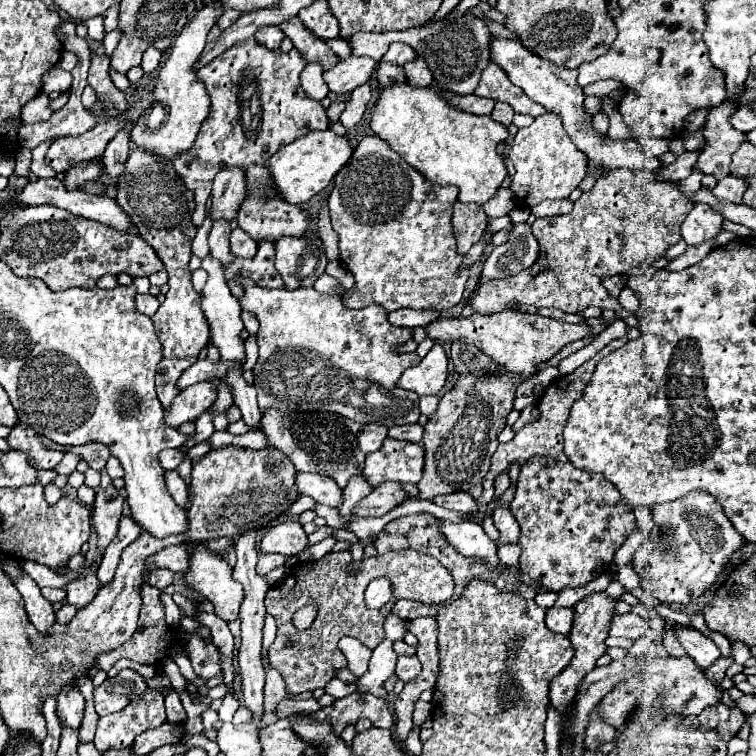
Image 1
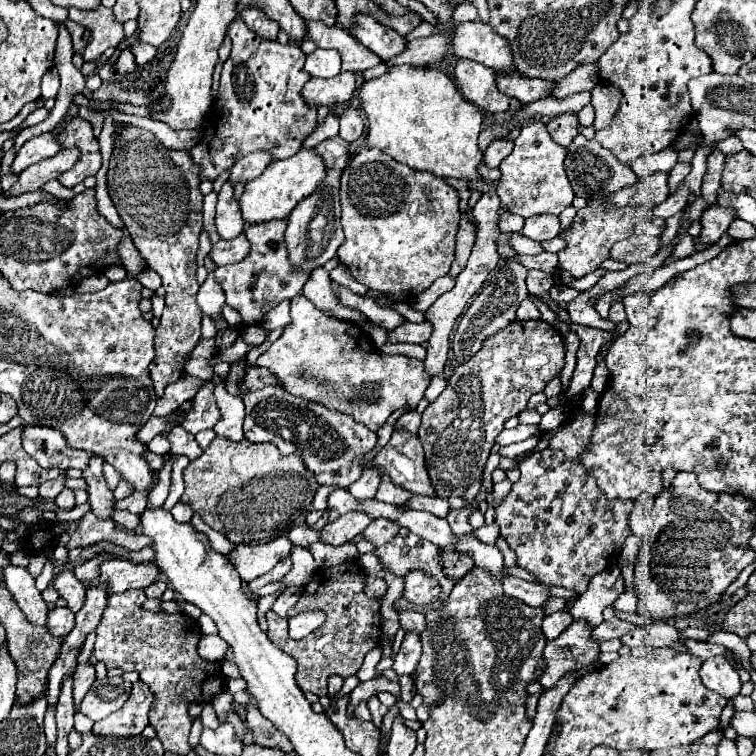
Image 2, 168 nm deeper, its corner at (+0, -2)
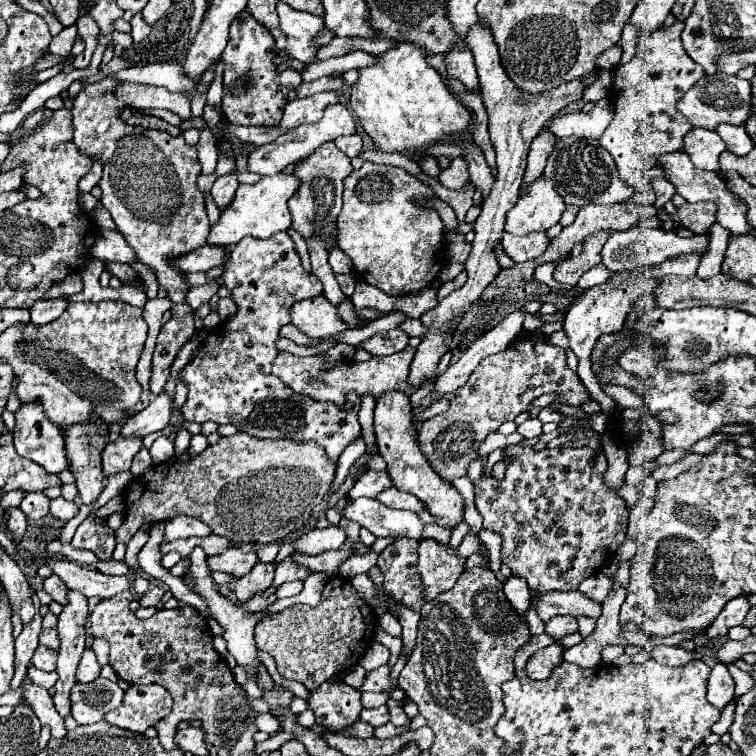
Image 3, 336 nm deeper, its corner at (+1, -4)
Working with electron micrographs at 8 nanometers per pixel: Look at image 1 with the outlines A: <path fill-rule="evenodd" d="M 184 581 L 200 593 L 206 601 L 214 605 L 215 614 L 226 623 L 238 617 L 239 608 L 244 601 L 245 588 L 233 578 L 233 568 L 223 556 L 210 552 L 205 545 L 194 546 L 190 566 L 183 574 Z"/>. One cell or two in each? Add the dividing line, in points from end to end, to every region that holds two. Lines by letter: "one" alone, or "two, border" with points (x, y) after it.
A: one

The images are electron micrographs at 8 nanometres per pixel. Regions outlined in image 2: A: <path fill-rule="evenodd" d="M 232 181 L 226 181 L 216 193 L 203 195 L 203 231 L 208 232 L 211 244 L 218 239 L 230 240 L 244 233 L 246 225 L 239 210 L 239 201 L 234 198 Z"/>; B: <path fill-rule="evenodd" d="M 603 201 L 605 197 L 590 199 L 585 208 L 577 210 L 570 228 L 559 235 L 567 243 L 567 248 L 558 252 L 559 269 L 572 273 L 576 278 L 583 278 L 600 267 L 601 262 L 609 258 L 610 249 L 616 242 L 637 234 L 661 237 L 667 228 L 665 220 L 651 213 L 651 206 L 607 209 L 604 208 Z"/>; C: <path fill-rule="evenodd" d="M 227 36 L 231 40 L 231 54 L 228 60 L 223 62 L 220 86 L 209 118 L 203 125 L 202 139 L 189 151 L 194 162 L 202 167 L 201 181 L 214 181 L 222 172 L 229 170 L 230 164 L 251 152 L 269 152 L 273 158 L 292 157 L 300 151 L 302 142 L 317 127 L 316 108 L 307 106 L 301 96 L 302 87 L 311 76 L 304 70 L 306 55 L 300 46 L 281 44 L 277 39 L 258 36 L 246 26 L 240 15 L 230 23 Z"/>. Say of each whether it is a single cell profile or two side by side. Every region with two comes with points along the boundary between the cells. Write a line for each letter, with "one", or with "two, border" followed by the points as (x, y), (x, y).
A: two, border (217, 193), (214, 208), (214, 225), (220, 237)
B: one
C: one

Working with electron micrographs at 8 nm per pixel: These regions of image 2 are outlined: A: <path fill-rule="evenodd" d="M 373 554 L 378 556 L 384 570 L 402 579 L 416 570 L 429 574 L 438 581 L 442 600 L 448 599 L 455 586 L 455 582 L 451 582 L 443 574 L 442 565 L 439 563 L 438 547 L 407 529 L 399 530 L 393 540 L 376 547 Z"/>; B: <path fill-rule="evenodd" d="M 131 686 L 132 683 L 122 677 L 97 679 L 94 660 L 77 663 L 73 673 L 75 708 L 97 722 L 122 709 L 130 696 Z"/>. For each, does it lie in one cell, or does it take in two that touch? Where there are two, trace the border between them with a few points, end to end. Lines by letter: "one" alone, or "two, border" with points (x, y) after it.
A: one
B: two, border (96, 678), (85, 692), (77, 709)

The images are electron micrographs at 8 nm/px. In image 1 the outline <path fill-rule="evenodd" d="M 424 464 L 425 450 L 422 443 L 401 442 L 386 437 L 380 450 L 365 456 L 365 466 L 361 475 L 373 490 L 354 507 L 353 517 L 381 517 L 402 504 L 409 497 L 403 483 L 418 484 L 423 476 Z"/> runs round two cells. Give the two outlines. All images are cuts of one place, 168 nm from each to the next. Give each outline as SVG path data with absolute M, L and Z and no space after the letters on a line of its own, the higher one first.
M386 437L380 450L365 456L361 475L373 489L387 481L416 485L422 479L424 464L422 443L401 442Z
M387 481L374 488L366 498L354 507L353 517L384 516L409 497L403 483Z

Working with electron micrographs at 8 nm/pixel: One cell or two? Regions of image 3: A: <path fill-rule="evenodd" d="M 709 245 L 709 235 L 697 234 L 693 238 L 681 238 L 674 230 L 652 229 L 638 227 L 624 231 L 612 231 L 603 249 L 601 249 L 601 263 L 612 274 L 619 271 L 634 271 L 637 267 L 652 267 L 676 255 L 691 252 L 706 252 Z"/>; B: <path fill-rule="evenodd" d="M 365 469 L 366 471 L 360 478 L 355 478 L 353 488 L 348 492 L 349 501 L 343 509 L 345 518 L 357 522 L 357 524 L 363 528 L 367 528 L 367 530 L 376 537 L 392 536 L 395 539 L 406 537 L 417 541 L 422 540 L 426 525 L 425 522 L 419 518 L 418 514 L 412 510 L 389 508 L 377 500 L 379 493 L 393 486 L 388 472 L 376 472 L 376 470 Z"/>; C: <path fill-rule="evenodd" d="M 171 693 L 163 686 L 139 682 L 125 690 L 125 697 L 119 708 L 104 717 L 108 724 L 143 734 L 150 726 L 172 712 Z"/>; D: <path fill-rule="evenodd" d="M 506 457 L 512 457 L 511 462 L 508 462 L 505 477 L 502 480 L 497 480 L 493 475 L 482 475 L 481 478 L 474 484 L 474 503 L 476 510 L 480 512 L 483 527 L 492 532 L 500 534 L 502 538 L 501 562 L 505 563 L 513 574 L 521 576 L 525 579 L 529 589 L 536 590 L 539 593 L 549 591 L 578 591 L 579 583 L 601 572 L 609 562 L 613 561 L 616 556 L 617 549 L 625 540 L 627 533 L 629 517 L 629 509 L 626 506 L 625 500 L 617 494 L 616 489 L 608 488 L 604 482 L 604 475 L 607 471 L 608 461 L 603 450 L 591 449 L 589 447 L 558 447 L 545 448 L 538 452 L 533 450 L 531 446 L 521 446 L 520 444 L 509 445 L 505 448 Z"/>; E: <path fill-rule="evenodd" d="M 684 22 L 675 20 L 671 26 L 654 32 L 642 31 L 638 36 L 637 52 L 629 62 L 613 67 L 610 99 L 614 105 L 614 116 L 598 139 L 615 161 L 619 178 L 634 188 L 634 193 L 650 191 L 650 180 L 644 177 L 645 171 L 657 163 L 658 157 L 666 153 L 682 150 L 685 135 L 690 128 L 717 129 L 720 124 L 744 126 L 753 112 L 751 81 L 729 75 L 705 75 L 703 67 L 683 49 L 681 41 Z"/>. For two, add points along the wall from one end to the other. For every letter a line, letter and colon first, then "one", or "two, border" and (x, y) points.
A: one
B: two, border (376, 499), (360, 496), (349, 500)
C: one
D: one
E: two, border (705, 75), (676, 102), (677, 110), (693, 127)

